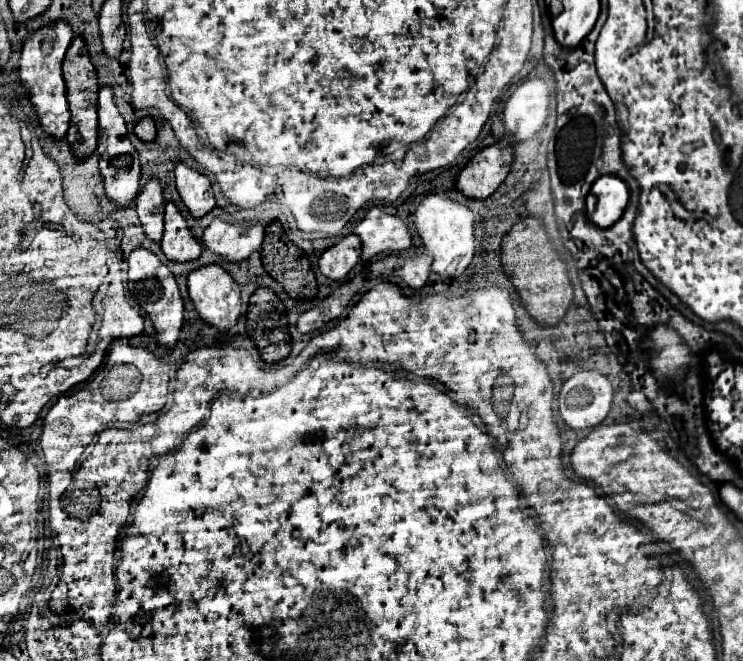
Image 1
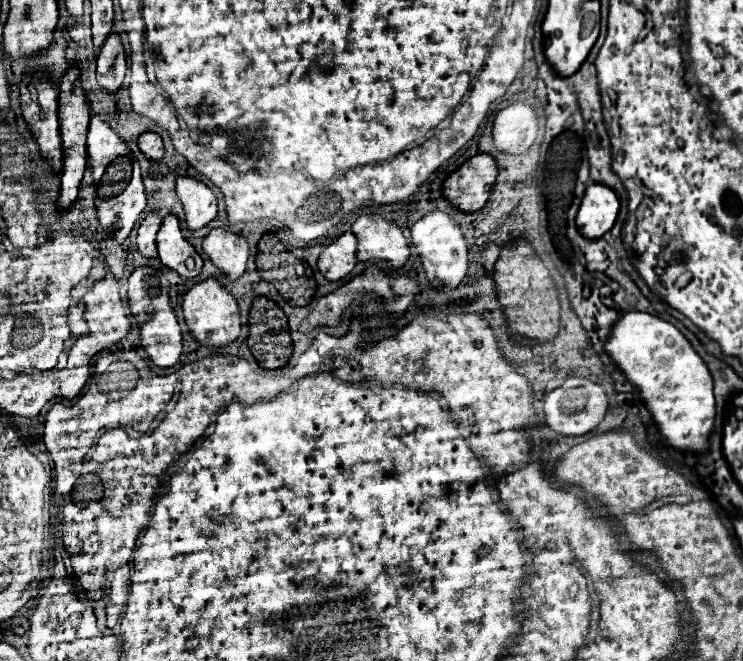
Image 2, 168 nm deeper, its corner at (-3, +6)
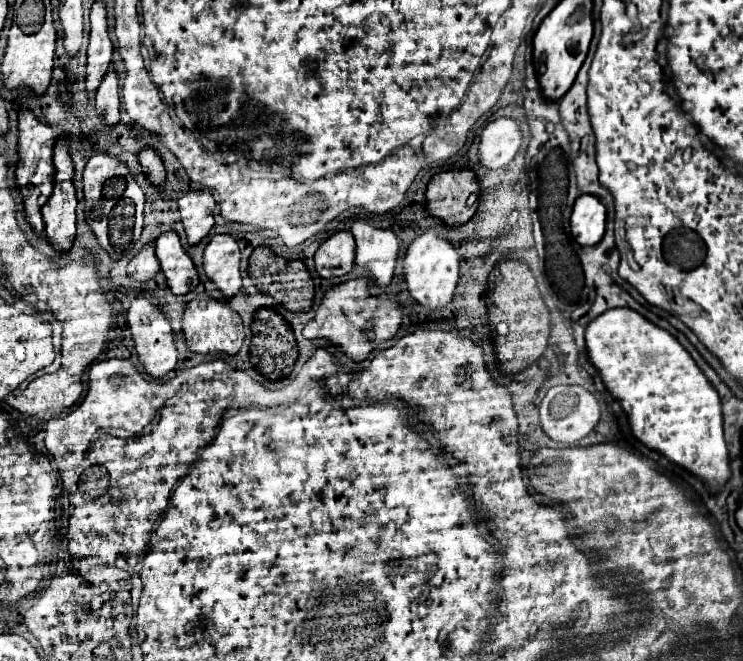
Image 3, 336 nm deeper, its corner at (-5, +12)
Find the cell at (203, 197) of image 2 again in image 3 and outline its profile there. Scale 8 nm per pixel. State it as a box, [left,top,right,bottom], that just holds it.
[179,190,215,244]

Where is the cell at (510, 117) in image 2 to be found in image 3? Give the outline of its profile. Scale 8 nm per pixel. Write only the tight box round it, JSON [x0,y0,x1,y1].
[479,116,523,170]

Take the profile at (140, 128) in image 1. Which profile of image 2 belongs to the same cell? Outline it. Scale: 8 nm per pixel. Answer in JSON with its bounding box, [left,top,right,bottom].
[137,132,163,162]

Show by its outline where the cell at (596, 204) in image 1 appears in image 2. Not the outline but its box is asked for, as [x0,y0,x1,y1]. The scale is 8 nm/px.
[577,184,619,240]

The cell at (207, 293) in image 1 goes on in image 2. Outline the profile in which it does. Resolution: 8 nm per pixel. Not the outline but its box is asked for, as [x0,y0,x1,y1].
[183,278,241,346]

